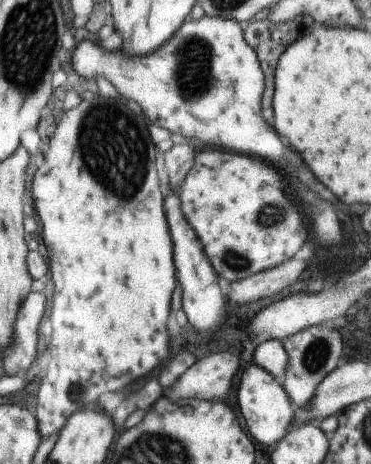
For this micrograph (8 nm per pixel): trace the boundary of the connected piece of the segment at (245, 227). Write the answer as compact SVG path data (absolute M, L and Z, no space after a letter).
M227 150L196 151L196 156L192 160L191 169L187 172L187 177L183 179L180 210L183 213L183 217L185 217L185 221L187 221L188 225L191 225L191 229L195 231L197 239L201 241L202 250L207 256L211 267L216 271L218 277L223 277L223 279L227 279L230 283L248 278L291 258L296 251L299 251L299 249L303 247L303 243L305 243L305 239L307 239L307 233L309 233L309 231L307 231L307 225L303 225L303 219L301 219L301 213L299 213L297 205L293 203L291 195L289 195L289 193L285 191L285 187L283 187L283 177L281 177L269 163L265 163L263 159L255 159L255 157L249 157L249 155L237 155L237 153Z

